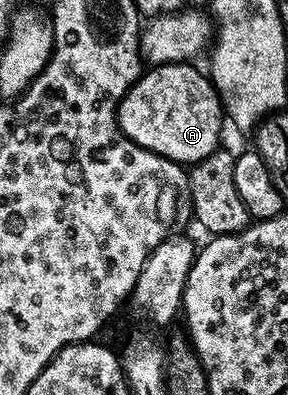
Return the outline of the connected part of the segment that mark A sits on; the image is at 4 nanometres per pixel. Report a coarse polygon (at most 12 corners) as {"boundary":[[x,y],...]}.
{"boundary":[[190,62],[117,105],[125,137],[180,165],[221,142],[224,106]]}

